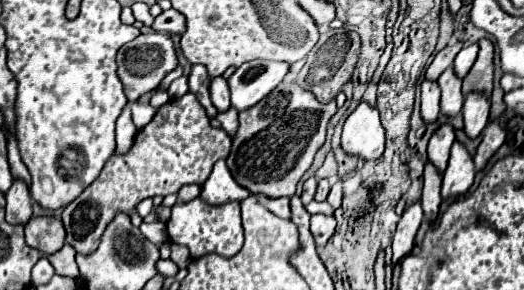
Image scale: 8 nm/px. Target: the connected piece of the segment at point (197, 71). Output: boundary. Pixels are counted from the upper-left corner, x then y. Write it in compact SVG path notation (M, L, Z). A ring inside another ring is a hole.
M193 66L191 76L189 76L189 90L197 96L197 100L201 102L201 106L207 112L207 118L211 120L217 116L217 110L209 98L209 82L211 82L211 78L209 78L205 66Z

